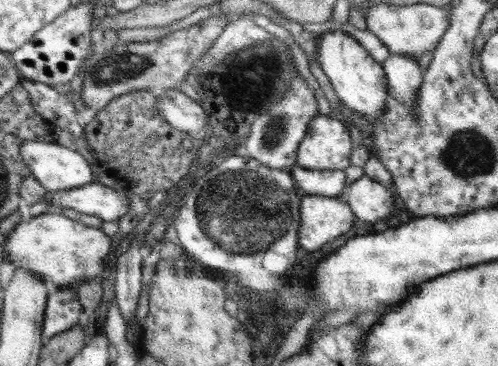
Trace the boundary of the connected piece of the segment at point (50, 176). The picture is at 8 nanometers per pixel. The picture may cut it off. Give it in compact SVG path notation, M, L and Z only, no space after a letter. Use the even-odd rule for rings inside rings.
M30 140L23 143L19 154L31 174L48 192L94 182L90 162L73 147Z

